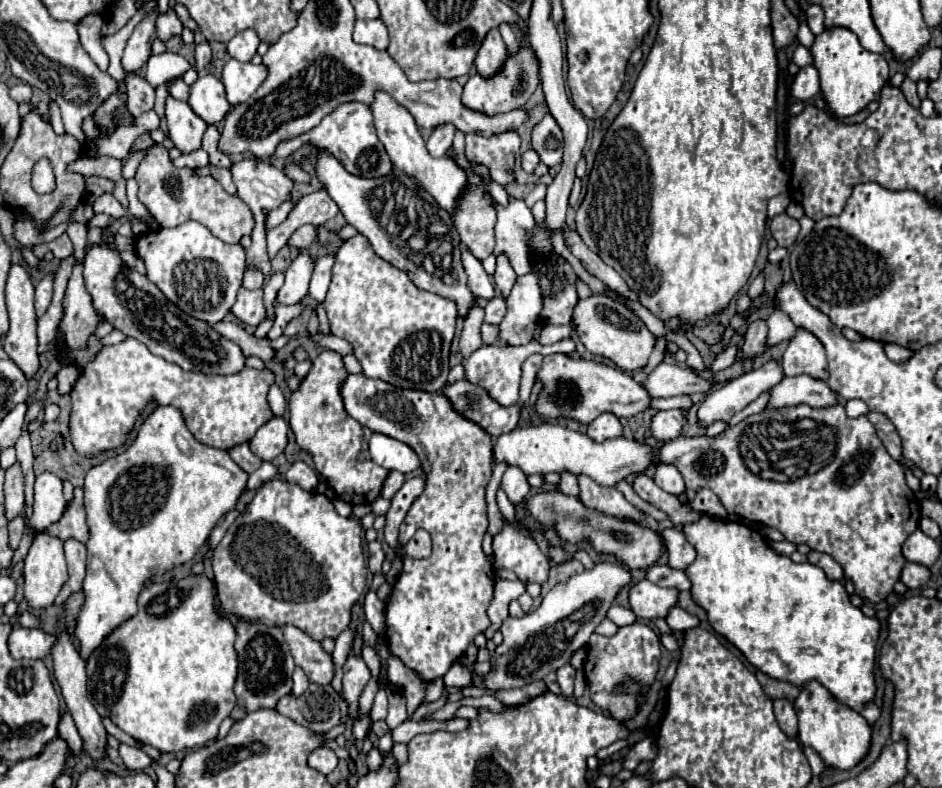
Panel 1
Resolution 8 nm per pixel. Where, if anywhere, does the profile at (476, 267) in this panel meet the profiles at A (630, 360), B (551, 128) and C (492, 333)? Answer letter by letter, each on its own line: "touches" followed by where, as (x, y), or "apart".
A: apart
B: apart
C: apart

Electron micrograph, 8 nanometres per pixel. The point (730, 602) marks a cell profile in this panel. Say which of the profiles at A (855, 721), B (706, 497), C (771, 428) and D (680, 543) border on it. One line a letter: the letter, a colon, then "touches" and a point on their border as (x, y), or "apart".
A: touches (831, 694)
B: touches (714, 515)
C: touches (744, 520)
D: touches (692, 545)

